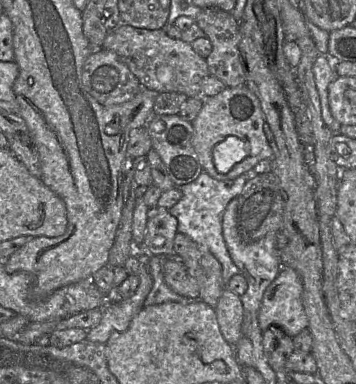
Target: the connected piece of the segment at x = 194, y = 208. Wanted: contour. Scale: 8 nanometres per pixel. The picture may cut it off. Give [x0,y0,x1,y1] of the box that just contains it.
[168,171,258,287]

